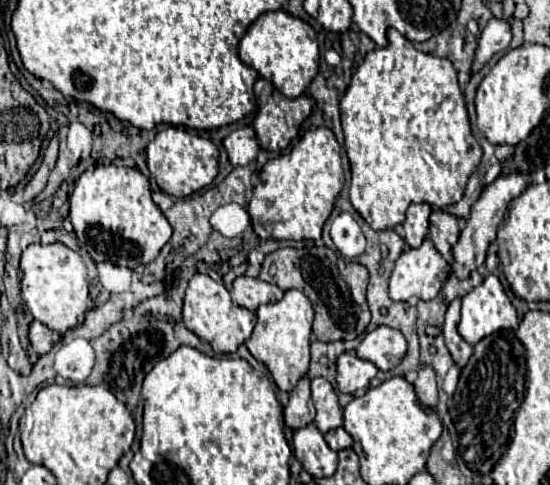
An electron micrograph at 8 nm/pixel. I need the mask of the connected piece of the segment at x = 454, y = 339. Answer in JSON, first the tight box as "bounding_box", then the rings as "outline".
{"bounding_box":[443,299,473,367],"outline":[[[453,299],[449,303],[447,315],[445,315],[445,323],[443,323],[443,335],[445,335],[445,345],[451,353],[451,357],[455,359],[455,363],[459,367],[463,367],[467,363],[467,359],[471,357],[473,347],[457,333],[457,325],[459,325],[459,309],[461,309],[461,299]]]}

